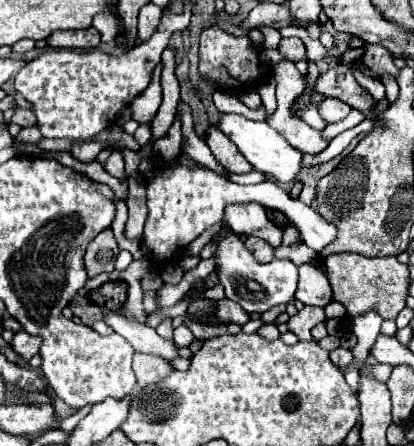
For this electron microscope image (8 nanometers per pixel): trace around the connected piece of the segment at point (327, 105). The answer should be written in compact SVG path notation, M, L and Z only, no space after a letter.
M326 97L320 105L318 105L318 111L320 115L328 121L328 123L338 123L342 121L348 113L350 113L350 107L340 101L340 99L332 99L332 97Z

